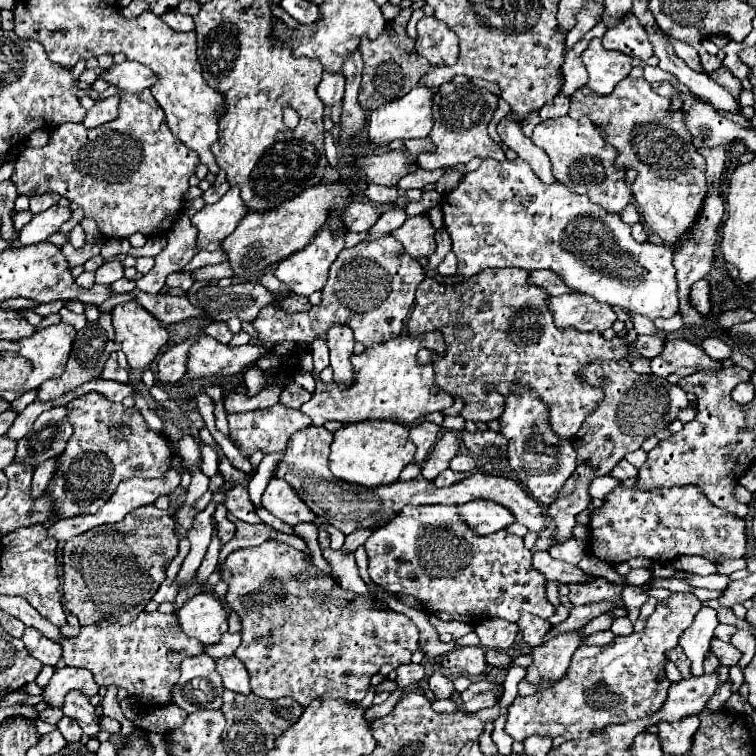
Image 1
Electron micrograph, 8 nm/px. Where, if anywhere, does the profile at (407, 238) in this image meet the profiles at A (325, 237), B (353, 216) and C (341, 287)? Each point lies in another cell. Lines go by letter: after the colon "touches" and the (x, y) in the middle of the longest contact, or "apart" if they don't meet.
A: apart
B: apart
C: touches (402, 247)

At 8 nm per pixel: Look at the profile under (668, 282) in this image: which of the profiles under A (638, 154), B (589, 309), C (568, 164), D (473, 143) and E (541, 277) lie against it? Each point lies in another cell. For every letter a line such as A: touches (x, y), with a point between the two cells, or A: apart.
A: touches (667, 245)
B: touches (595, 298)
C: touches (600, 205)
D: touches (495, 159)
E: touches (557, 275)

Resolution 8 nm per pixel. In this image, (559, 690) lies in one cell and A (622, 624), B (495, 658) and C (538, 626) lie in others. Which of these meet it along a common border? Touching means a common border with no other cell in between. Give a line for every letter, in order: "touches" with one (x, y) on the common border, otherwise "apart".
A: touches (625, 635)
B: apart
C: apart

